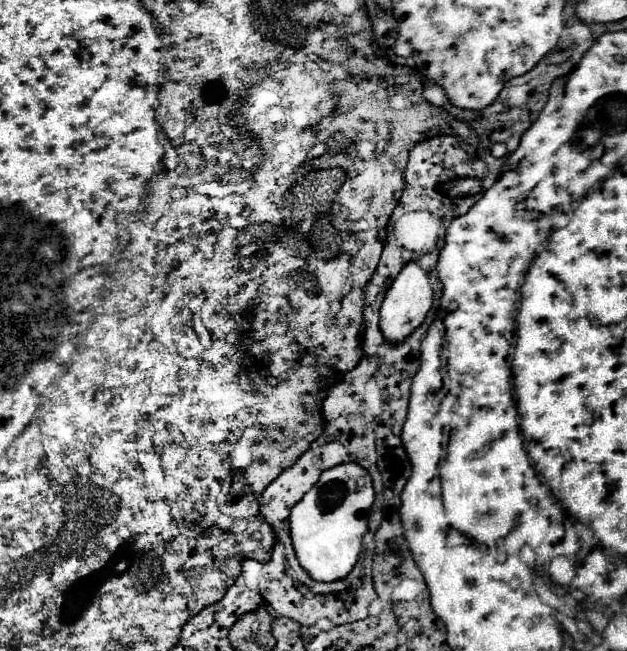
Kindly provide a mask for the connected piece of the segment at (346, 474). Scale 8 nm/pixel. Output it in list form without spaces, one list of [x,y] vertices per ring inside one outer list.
[[[342,463],[338,467],[326,469],[318,483],[292,507],[290,511],[290,537],[296,551],[296,557],[302,565],[302,569],[314,579],[314,581],[338,581],[346,579],[346,575],[354,569],[358,555],[362,551],[362,537],[368,529],[368,513],[374,503],[374,489],[372,479],[364,467],[358,467],[358,463]]]

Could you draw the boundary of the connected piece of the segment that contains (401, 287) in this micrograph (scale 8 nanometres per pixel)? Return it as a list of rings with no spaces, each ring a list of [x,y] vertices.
[[[416,261],[406,263],[404,269],[394,279],[394,283],[390,285],[390,289],[386,291],[384,303],[380,307],[380,327],[382,327],[382,333],[386,335],[386,339],[390,339],[392,343],[400,343],[402,339],[406,339],[424,321],[426,313],[432,307],[432,297],[434,297],[434,293],[432,293],[430,281],[426,277],[426,271]]]

